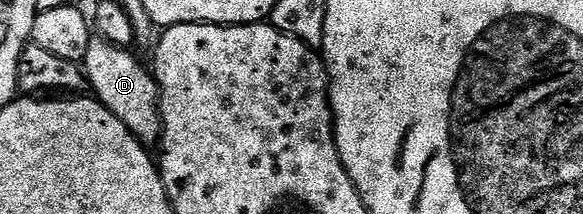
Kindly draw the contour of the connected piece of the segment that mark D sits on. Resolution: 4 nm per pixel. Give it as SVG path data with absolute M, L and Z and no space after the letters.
M100 38L90 39L89 49L83 61L83 71L88 87L93 87L92 95L100 100L136 140L140 140L146 146L153 146L161 139L161 106L157 82L153 78L152 71L145 68L133 57L134 53L128 48L120 48L114 44L108 44Z

